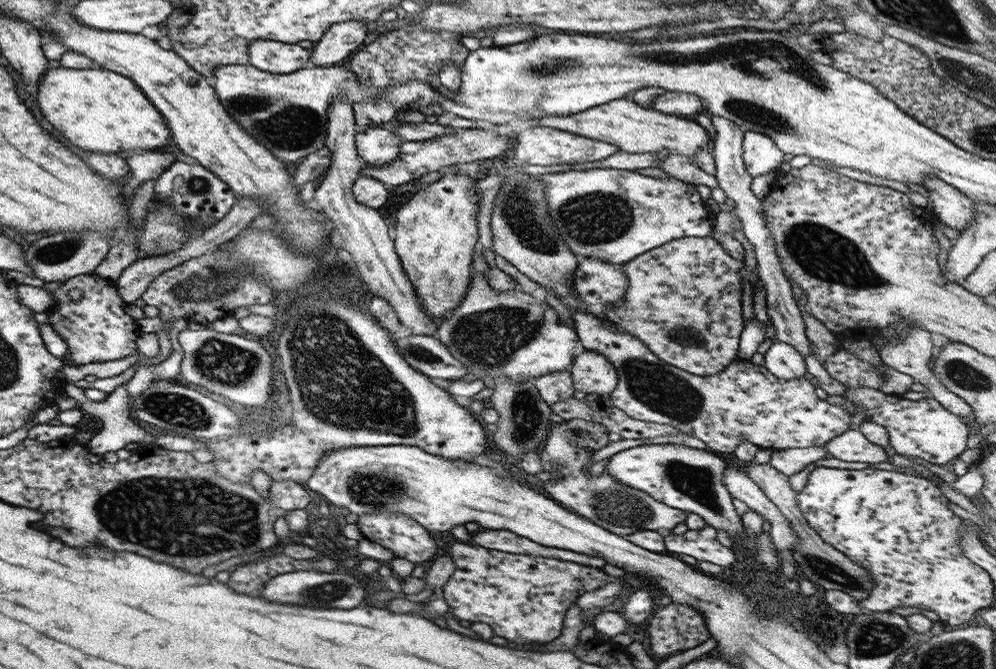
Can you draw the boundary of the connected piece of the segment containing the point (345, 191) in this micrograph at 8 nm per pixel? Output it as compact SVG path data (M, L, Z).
M345 96L337 98L327 106L327 119L325 124L324 146L331 154L331 163L327 170L317 179L312 199L306 202L311 210L319 210L329 218L336 236L341 238L343 246L343 260L355 264L357 278L371 296L379 296L387 300L387 304L395 311L397 320L411 330L411 334L421 336L434 336L439 324L417 302L413 286L405 278L399 258L393 252L393 243L387 235L387 226L376 208L367 207L357 201L351 193L351 184L359 178L359 172L365 165L358 156L354 136L357 127L354 124L351 104L347 104Z

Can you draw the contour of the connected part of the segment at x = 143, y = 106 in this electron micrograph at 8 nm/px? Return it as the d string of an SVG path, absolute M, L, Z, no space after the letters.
M55 67L51 69L47 68L45 69L45 74L41 76L39 84L37 84L37 96L35 96L35 98L37 98L39 110L41 110L41 114L47 118L47 122L51 122L51 126L53 126L55 130L59 130L59 132L61 132L61 134L63 134L63 136L71 142L71 144L75 144L75 146L79 146L79 148L83 148L83 150L91 150L91 152L119 152L121 148L123 148L123 150L140 148L143 151L151 151L151 148L155 150L155 148L159 148L159 146L163 146L163 144L167 142L167 138L170 136L169 132L167 132L164 121L161 119L161 116L156 112L155 108L153 108L153 104L147 100L143 92L135 86L135 83L131 82L129 78L125 78L123 75L105 70L103 68L99 70L77 70L63 67Z

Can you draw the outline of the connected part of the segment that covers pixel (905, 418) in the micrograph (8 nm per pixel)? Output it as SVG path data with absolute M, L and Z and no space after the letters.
M846 387L840 396L851 402L854 409L859 408L863 412L865 422L873 422L885 428L889 446L897 454L914 456L929 464L943 465L957 458L967 448L966 439L971 425L966 418L947 412L933 397L911 401L871 387Z

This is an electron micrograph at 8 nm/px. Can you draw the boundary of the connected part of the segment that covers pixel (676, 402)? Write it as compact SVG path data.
M573 300L574 330L578 336L579 349L595 350L603 358L611 362L617 372L617 384L608 394L609 404L619 408L629 418L669 424L679 432L689 434L702 440L708 450L719 453L732 453L739 442L747 440L757 447L776 450L788 448L807 448L823 446L827 441L839 436L849 427L849 414L839 405L831 405L823 399L818 399L814 393L814 385L803 377L793 380L781 380L770 374L764 366L752 364L750 359L736 359L730 362L721 372L711 376L697 376L679 370L657 358L647 347L633 335L619 332L609 326L609 322L601 322L577 306L579 302Z

